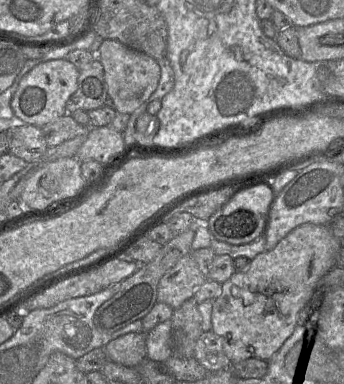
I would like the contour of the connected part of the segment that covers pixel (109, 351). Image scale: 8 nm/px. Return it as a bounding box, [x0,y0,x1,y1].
[104,333,146,368]

